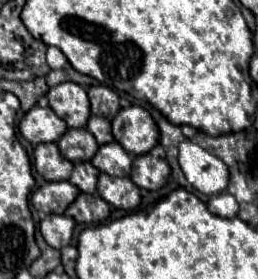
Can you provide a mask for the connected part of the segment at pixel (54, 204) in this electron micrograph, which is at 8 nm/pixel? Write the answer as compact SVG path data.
M67 180L45 182L33 196L31 202L45 214L63 214L67 206L79 196L79 188Z

